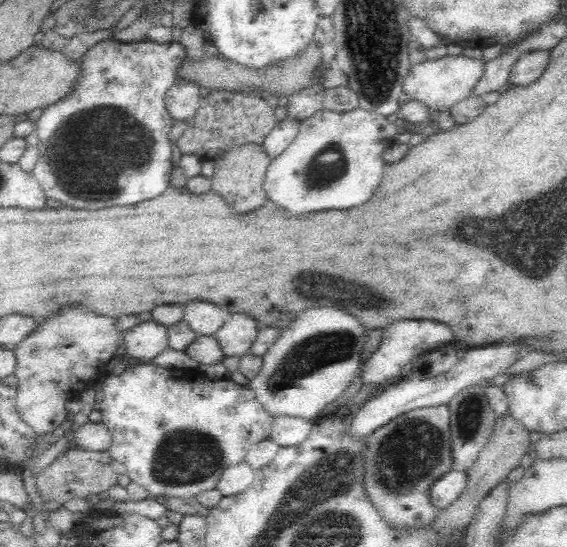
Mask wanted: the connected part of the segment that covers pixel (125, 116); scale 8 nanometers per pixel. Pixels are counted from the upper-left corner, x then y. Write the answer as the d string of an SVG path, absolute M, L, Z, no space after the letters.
M113 38L103 40L94 44L90 50L81 58L84 62L83 76L79 78L79 84L75 88L75 92L71 92L71 96L65 96L63 100L55 102L54 105L42 109L42 114L36 122L36 132L39 136L39 158L32 168L32 173L39 181L41 188L45 191L47 198L53 198L71 208L87 208L87 210L95 210L95 208L113 208L113 206L129 206L129 204L137 204L142 200L149 200L159 196L167 187L169 187L169 177L171 171L176 166L171 161L171 144L169 143L169 134L173 126L174 120L167 112L164 105L164 96L168 88L175 83L174 70L185 60L186 48L181 42L171 40L165 44L156 42L119 42Z

